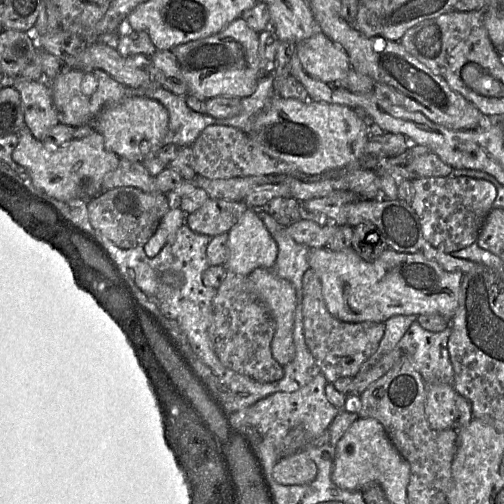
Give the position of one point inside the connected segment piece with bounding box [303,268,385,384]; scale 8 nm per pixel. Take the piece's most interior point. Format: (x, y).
(339, 348)

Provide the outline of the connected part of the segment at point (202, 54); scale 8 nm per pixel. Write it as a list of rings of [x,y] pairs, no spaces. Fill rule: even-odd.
[[[237,18],[220,32],[174,47],[189,95],[206,101],[224,96],[245,98],[250,96],[259,82],[259,33],[249,27],[242,18]]]

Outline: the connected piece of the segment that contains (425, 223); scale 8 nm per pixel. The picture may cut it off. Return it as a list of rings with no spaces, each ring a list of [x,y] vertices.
[[[428,177],[411,180],[413,198],[410,206],[417,215],[424,238],[436,249],[450,254],[477,241],[482,225],[493,208],[496,188],[488,181],[470,177]]]

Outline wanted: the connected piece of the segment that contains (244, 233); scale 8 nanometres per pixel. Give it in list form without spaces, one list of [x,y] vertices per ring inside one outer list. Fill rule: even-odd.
[[[248,208],[228,232],[229,257],[224,266],[242,276],[256,268],[274,269],[278,246],[253,208]]]

